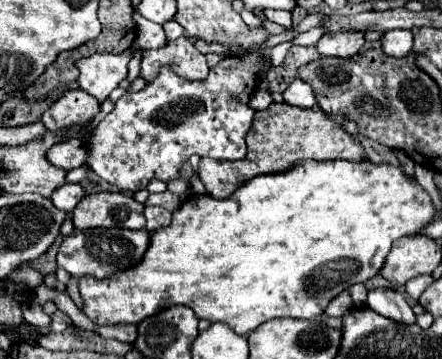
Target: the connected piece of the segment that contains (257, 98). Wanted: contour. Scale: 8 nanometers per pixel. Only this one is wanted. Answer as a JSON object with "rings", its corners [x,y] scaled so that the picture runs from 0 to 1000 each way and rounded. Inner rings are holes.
{"rings":[[[581,248],[581,253],[572,259],[568,281],[563,281],[568,304],[577,304],[577,309],[604,304],[613,287],[618,287],[618,270],[613,270],[613,259],[609,259],[609,253],[600,253],[600,248]]]}

